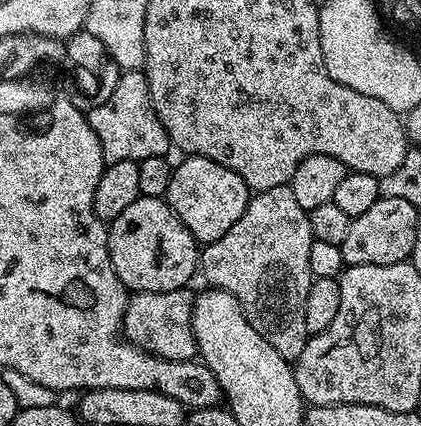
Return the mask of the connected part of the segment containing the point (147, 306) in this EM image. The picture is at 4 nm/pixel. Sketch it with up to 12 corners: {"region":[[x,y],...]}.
{"region":[[195,292],[127,298],[122,334],[149,355],[191,362]]}

